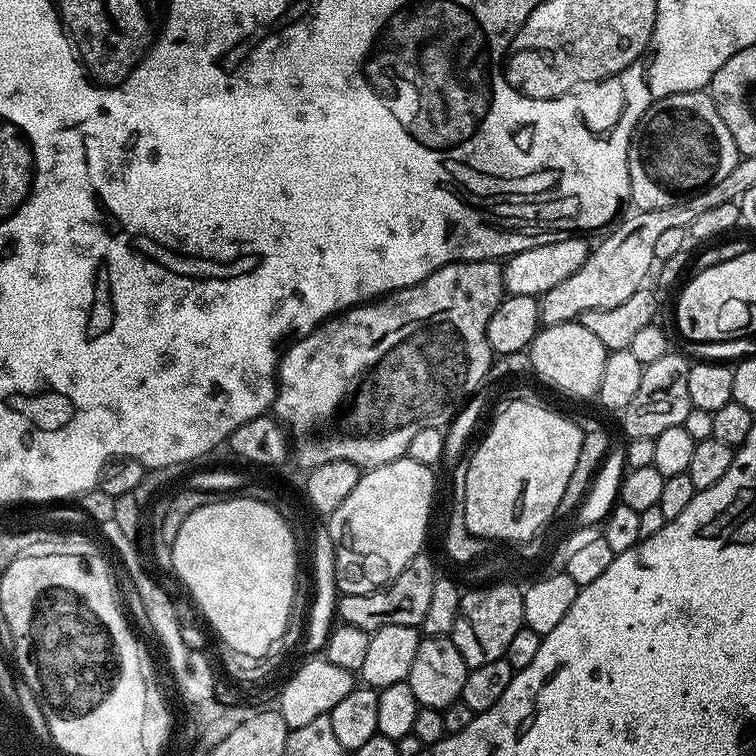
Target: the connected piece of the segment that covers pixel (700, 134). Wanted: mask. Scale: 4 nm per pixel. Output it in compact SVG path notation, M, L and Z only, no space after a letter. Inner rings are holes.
M707 91L675 92L658 102L654 102L644 112L644 117L632 131L632 141L628 147L628 169L632 187L631 203L641 212L662 210L662 206L674 206L688 200L694 194L722 182L730 170L734 170L738 159L736 143L718 114L716 103Z

